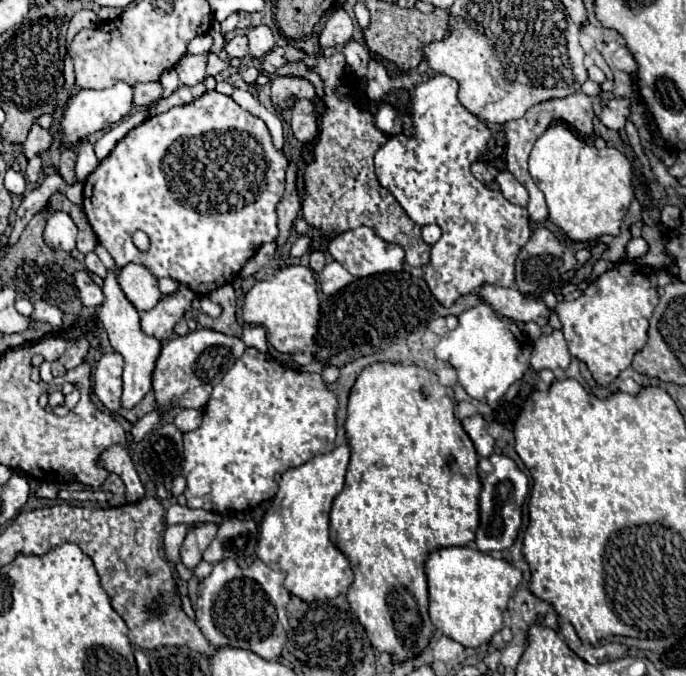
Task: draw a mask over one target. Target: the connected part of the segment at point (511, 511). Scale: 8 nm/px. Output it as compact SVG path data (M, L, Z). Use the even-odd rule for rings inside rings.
M492 454L488 458L482 458L478 464L478 476L482 482L480 526L476 530L474 544L480 552L504 550L504 548L512 546L512 542L516 540L518 530L522 526L522 506L524 506L526 494L528 494L528 478L516 466L516 462L504 454Z

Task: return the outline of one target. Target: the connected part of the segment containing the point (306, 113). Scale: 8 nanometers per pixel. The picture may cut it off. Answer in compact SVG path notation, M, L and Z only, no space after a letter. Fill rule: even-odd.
M298 100L292 108L292 132L300 142L312 142L318 134L316 116L310 100Z

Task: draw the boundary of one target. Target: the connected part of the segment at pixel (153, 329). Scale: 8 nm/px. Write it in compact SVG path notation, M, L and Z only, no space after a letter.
M180 286L174 294L162 296L162 300L150 310L142 314L142 330L144 334L158 338L158 340L168 340L174 334L174 324L192 308L192 300L196 294Z

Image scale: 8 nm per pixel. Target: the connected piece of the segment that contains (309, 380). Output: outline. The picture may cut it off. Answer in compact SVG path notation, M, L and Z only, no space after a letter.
M246 348L244 356L226 372L214 386L208 404L204 406L202 426L184 434L184 496L188 508L202 508L222 516L234 516L270 500L278 492L276 476L290 468L302 466L308 460L334 450L336 438L336 396L326 388L320 374L304 374L282 368L278 362L264 358L254 348Z

